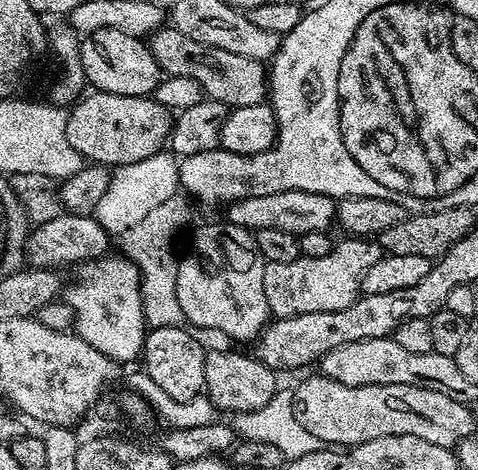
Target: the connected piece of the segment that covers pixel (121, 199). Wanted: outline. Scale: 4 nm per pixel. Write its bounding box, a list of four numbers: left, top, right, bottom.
[95,149,181,237]

